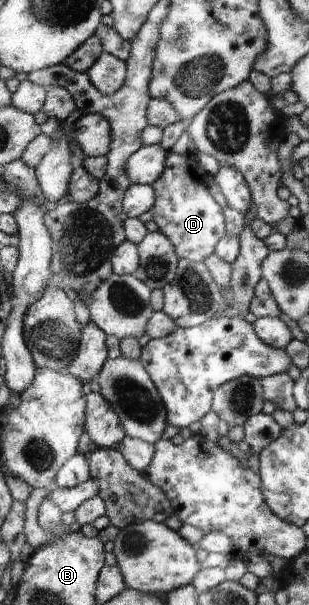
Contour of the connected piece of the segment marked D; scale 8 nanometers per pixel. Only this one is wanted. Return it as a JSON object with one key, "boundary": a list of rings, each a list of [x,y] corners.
{"boundary":[[[170,152],[165,172],[151,184],[155,201],[150,211],[159,231],[173,241],[179,259],[203,262],[213,255],[225,236],[230,236],[230,228],[226,228],[226,208],[218,206],[206,190],[206,184],[202,182],[206,180],[206,172],[202,172],[198,160],[190,156],[192,154],[182,158],[182,155]]]}

